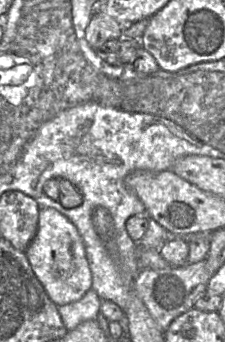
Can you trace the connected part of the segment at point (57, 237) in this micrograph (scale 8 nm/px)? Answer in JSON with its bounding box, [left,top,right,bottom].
[25,208,92,305]

